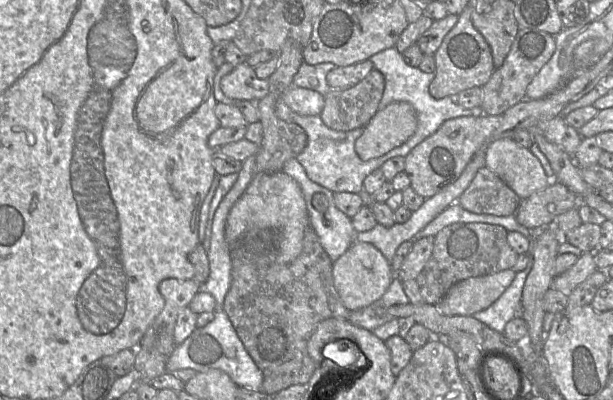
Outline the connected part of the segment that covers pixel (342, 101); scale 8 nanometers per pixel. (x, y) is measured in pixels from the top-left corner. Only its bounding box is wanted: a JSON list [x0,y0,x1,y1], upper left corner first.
[319,69,384,131]

